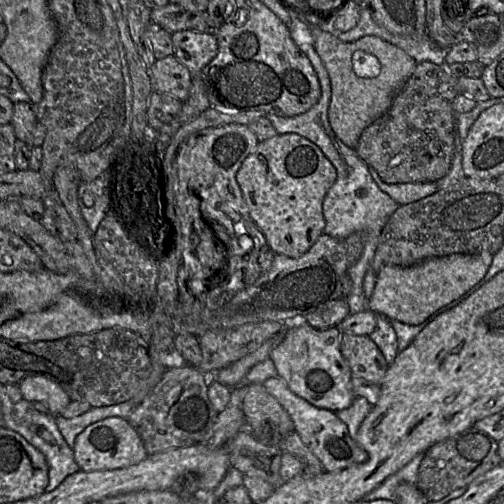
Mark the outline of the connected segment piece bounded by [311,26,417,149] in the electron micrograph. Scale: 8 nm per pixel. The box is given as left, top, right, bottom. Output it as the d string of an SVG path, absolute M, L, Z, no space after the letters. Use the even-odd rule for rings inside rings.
M311 26L314 47L329 75L331 97L328 121L336 138L355 149L362 132L390 108L396 93L411 76L417 62L395 45L377 37L364 36L353 42L342 42L337 36L319 26Z

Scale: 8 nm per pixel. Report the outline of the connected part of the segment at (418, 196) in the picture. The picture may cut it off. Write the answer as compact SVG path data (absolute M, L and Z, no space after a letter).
M369 168L369 171L380 190L389 195L399 206L419 201L437 191L436 183L387 184L373 168Z

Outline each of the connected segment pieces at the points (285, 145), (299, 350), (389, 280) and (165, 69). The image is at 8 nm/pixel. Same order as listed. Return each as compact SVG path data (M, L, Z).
M277 134L259 142L236 173L236 181L248 206L250 216L264 234L271 250L276 255L299 258L305 254L323 234L323 200L335 183L337 171L323 152L308 139L295 134Z
M307 323L298 326L286 327L282 338L270 353L275 365L277 376L285 380L289 389L297 396L305 399L317 408L330 411L339 411L348 408L357 396L354 394L351 384L351 369L340 351L341 331L338 327L327 329L314 329Z
M453 254L424 260L408 267L385 266L376 273L369 309L390 320L420 325L441 307L460 298L486 275L493 255Z
M174 55L157 59L150 67L154 91L185 101L192 86L192 74Z

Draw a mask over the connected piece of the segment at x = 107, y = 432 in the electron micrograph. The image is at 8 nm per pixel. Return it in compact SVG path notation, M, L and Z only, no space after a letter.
M109 417L87 426L75 439L74 459L80 471L103 471L127 468L144 460L148 453L127 419Z

